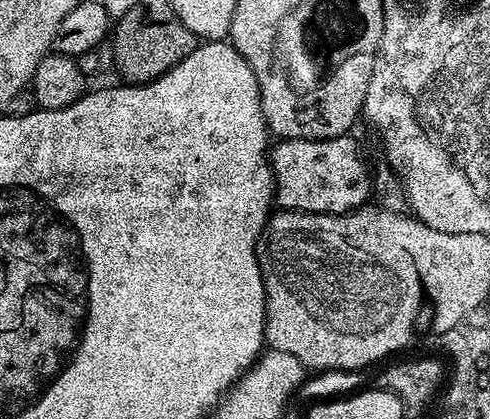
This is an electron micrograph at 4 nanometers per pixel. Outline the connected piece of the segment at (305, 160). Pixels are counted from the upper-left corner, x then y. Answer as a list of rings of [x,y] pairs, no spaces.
[[[341,134],[338,138],[323,138],[314,140],[311,138],[287,138],[278,141],[271,150],[271,165],[273,168],[273,181],[275,183],[275,202],[281,210],[302,210],[308,214],[348,214],[351,210],[360,210],[371,198],[371,170],[365,167],[361,154],[357,151],[357,142],[349,134]]]

